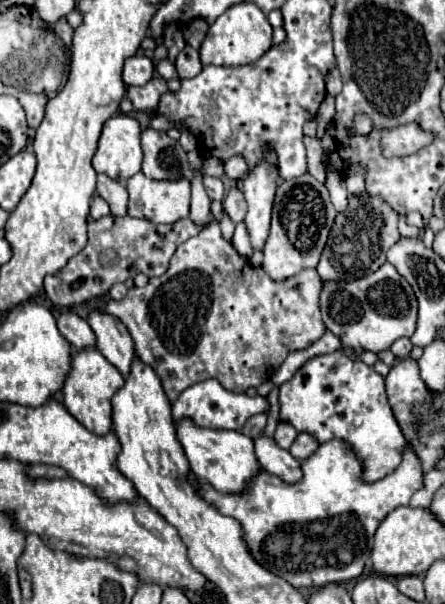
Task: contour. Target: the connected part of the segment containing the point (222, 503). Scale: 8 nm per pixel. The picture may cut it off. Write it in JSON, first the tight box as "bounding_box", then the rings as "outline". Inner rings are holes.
{"bounding_box":[187,438,423,588],"outline":[[[337,438],[319,444],[315,454],[301,460],[301,470],[303,478],[287,484],[261,468],[239,494],[221,494],[195,472],[187,476],[189,484],[207,504],[239,520],[243,540],[255,562],[295,588],[315,588],[361,576],[371,556],[377,526],[389,512],[407,506],[411,496],[423,488],[421,460],[409,444],[405,444],[403,460],[393,474],[375,482],[363,480],[363,464],[355,450]]]}

